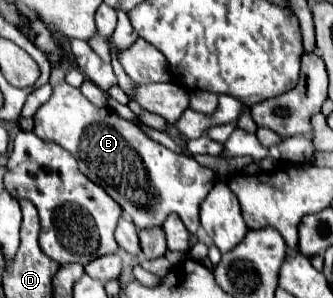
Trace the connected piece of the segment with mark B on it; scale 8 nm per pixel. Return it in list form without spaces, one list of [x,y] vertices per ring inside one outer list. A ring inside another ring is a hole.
[[[69,56],[61,58],[57,66],[53,66],[51,86],[53,94],[49,102],[45,102],[35,114],[33,132],[43,138],[65,146],[77,160],[81,172],[97,182],[113,200],[117,200],[125,214],[135,222],[137,228],[153,228],[165,222],[165,218],[175,212],[187,226],[191,234],[199,230],[199,210],[201,202],[209,194],[215,182],[215,172],[211,168],[201,166],[193,156],[183,152],[173,152],[163,144],[151,140],[139,126],[121,116],[113,114],[109,108],[97,108],[91,104],[79,88],[73,88],[65,82],[65,74],[71,70]],[[135,188],[143,188],[145,192],[151,188],[153,202],[139,206],[131,200]]]

